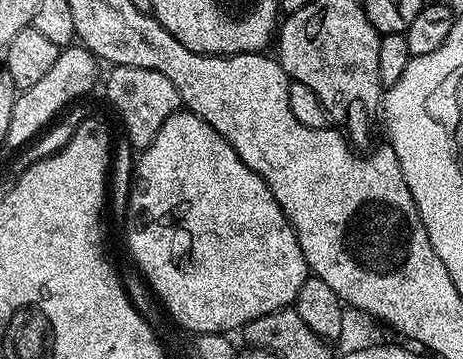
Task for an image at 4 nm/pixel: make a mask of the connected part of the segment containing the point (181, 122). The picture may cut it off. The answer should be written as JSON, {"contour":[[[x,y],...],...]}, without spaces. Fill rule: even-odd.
{"contour":[[[180,108],[173,116],[169,116],[169,120],[165,120],[165,124],[161,124],[161,132],[157,132],[153,144],[149,144],[149,148],[141,151],[138,157],[139,163],[135,166],[135,183],[131,186],[131,199],[127,202],[127,246],[131,249],[130,261],[142,274],[144,281],[155,295],[158,305],[162,309],[164,306],[171,313],[173,321],[180,322],[185,329],[191,330],[192,335],[205,332],[225,334],[249,325],[253,320],[257,320],[257,316],[265,316],[274,310],[288,309],[294,303],[297,292],[301,292],[301,284],[305,284],[309,276],[307,261],[301,252],[301,244],[297,240],[295,229],[289,224],[281,204],[277,204],[265,180],[261,180],[261,176],[257,176],[253,168],[244,164],[241,156],[233,152],[231,145],[212,126],[205,124],[205,120],[201,120],[190,110]]]}

